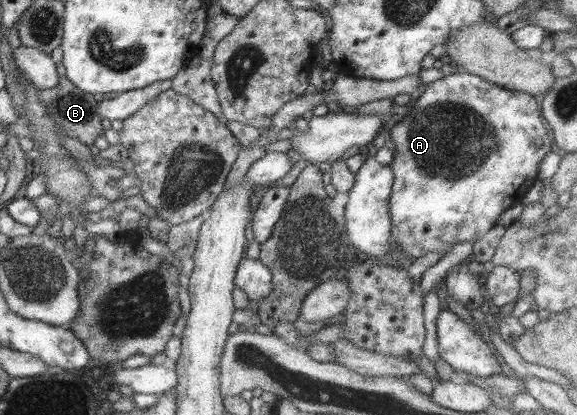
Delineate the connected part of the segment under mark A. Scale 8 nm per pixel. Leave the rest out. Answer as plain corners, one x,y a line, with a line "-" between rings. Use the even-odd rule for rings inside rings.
453,72
447,77
441,77
437,81
427,84
425,91
415,101
415,105
409,109
409,113
405,113
405,117
391,129
388,139
389,146
393,152
389,166
394,174
391,195
389,195
388,199
390,241
397,245
403,259
415,260
433,251
440,253
442,256
451,251
451,248
456,243
477,241
495,225
497,218
503,211
520,204
531,184
534,184
537,180
539,162
548,151
551,151
551,135
544,125
545,123
540,117
538,98
521,91
507,91
504,88
497,87
497,85
487,83
484,79
477,78
477,75
470,75
466,72

